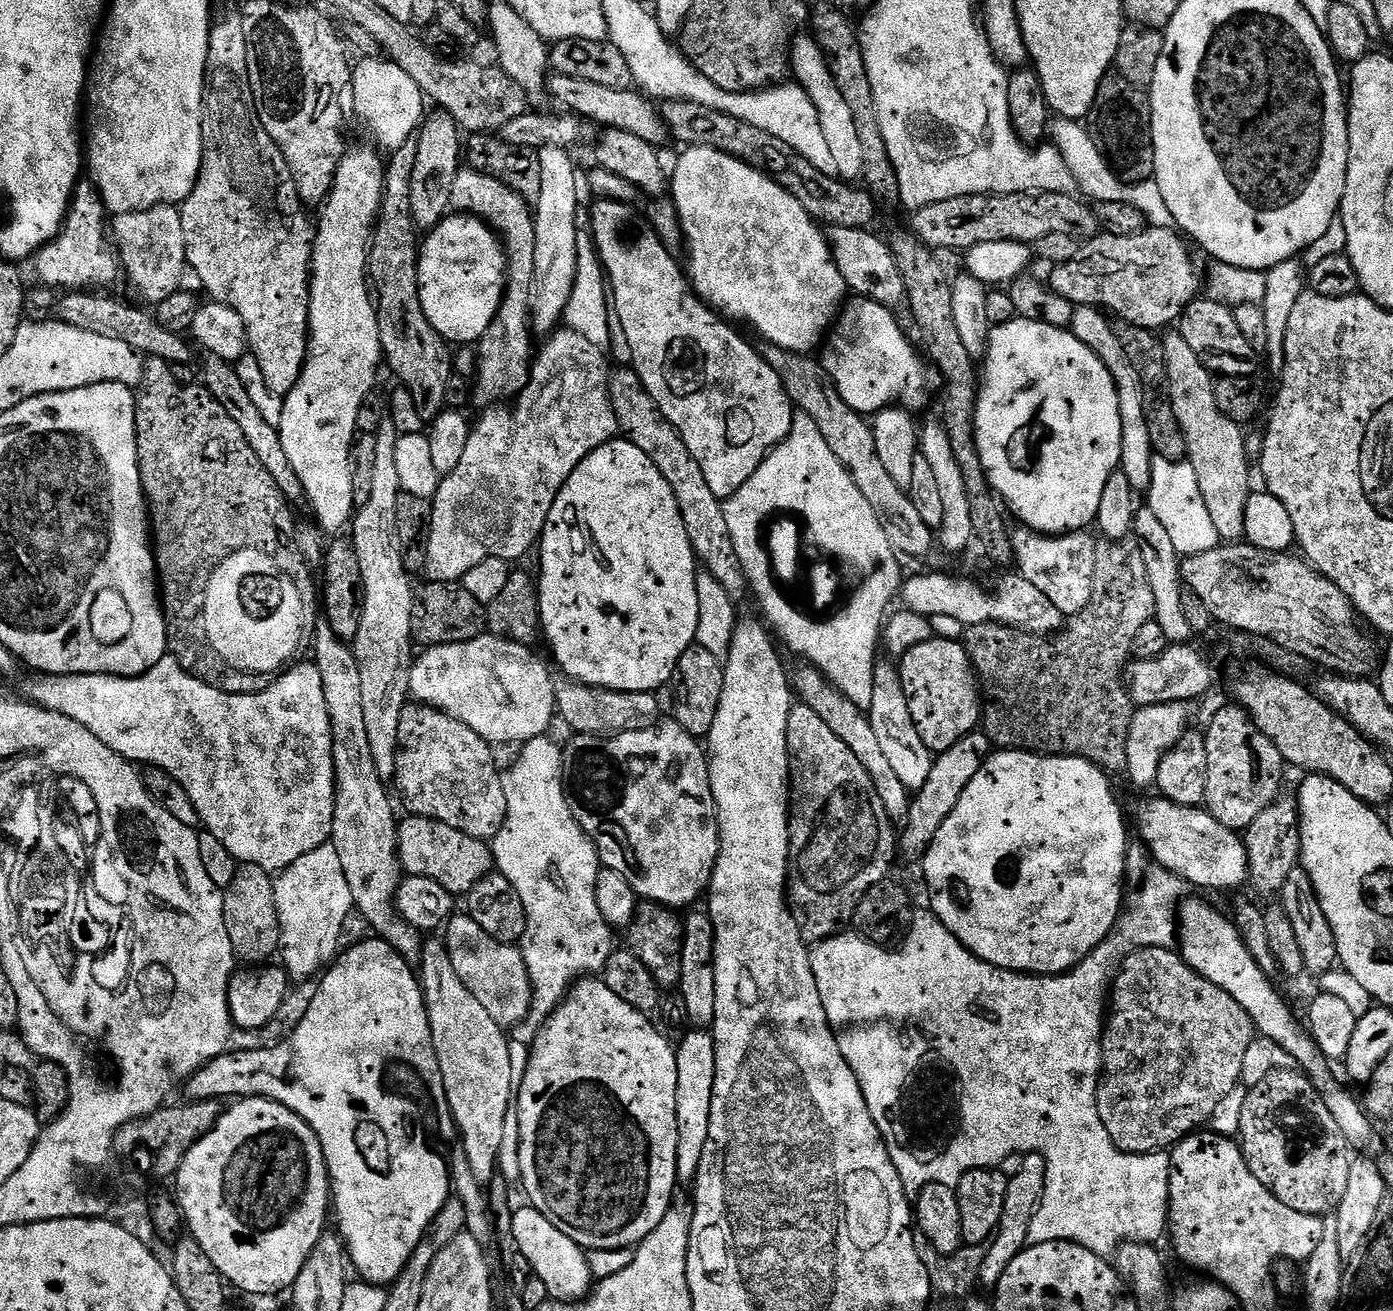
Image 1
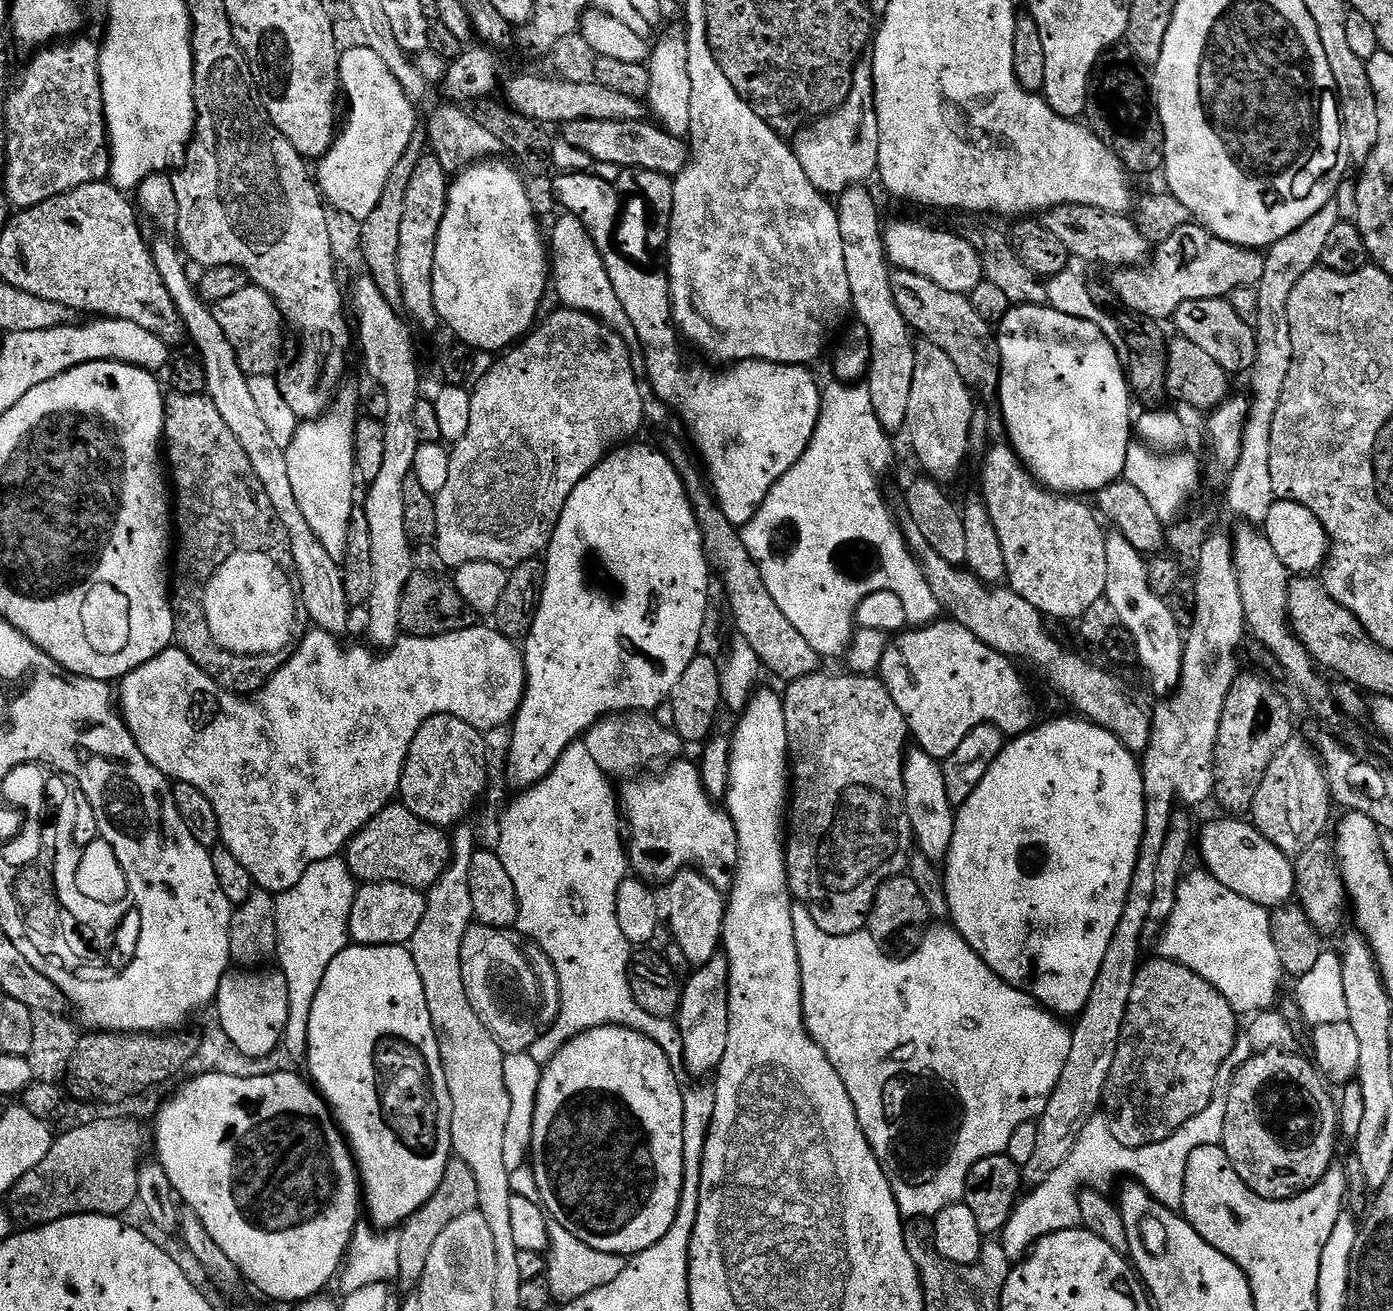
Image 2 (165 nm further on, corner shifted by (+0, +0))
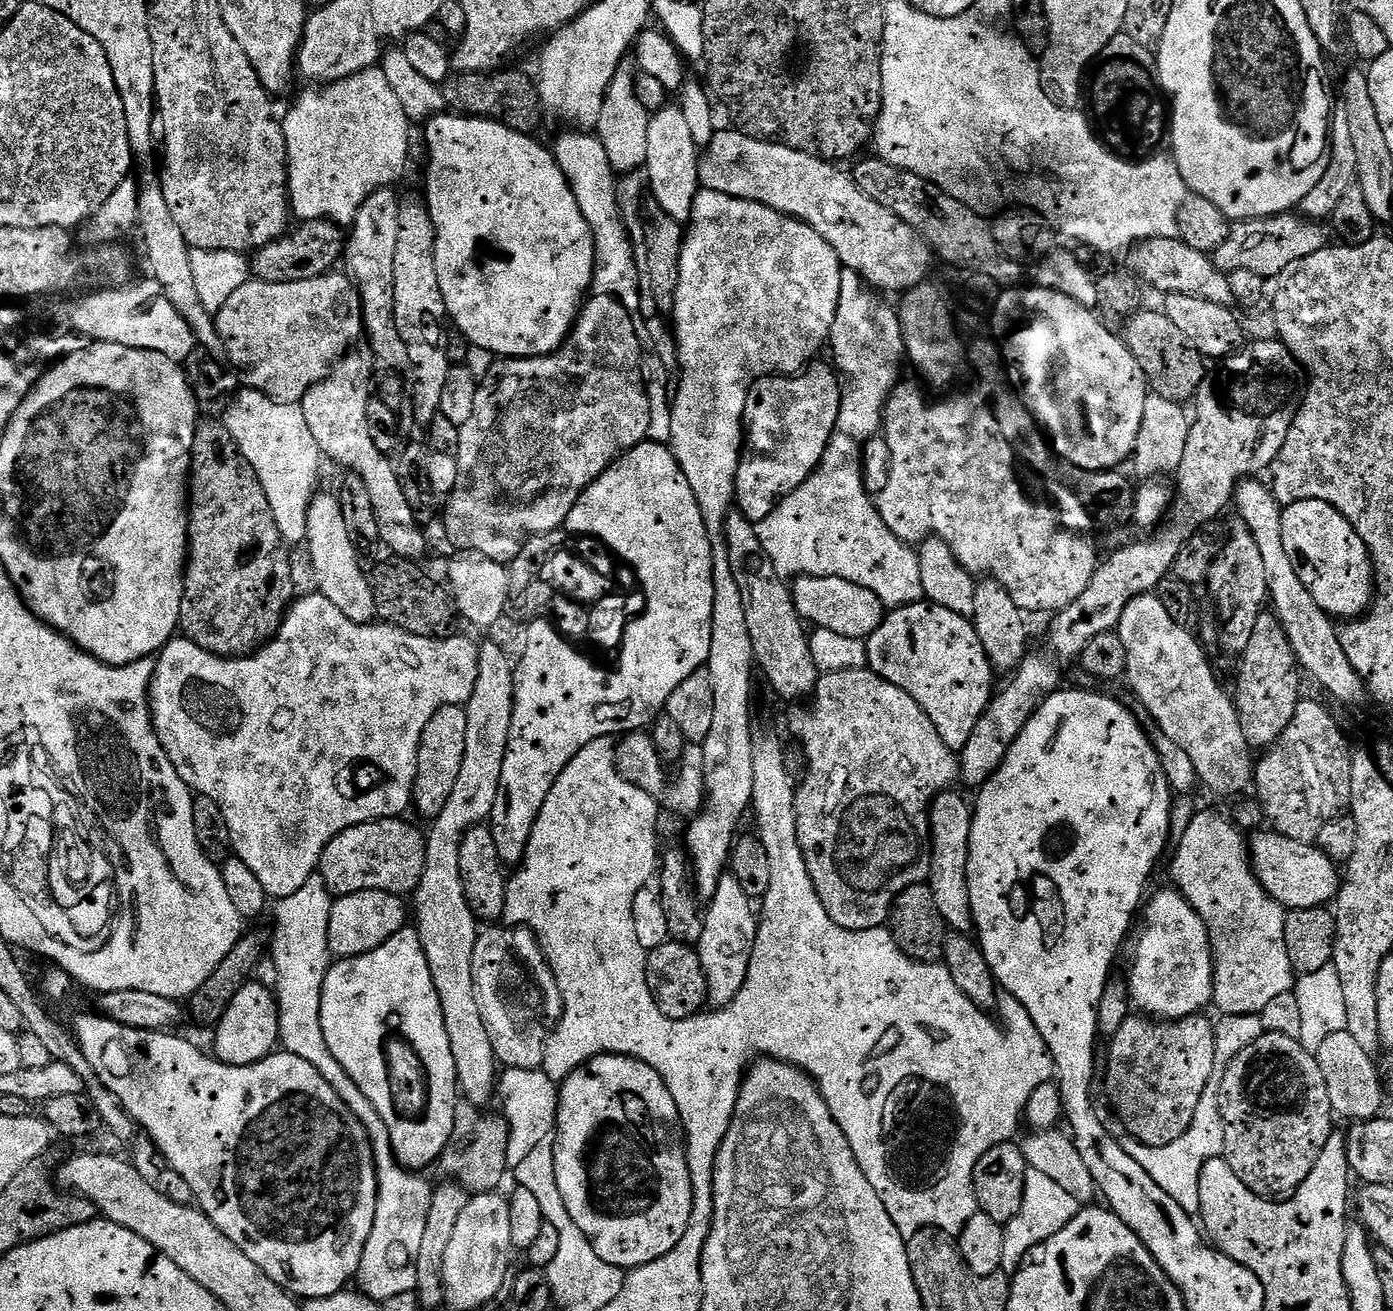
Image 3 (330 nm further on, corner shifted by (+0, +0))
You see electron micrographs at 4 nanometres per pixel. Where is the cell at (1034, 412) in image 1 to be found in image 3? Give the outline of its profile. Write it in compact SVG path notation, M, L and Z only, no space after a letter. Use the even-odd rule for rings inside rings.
M1012 286L1001 291L994 313L994 332L1005 357L1011 363L1012 360L1016 363L1024 379L1022 396L1028 409L1035 416L1036 423L1050 437L1056 455L1086 470L1119 469L1120 463L1133 455L1135 439L1138 438L1143 410L1150 393L1142 366L1138 366L1134 354L1125 346L1123 339L1117 333L1115 336L1093 309L1054 290L1024 287Z

